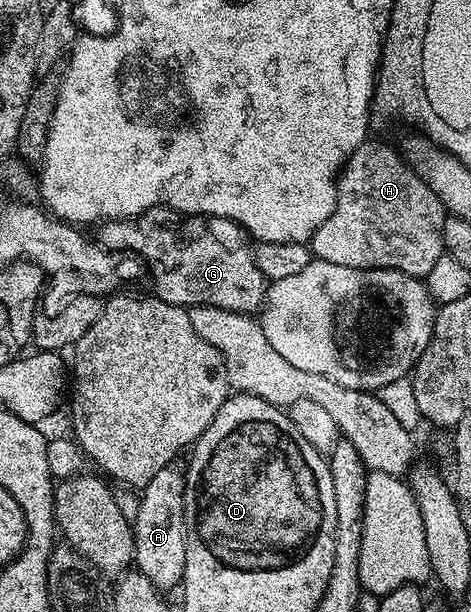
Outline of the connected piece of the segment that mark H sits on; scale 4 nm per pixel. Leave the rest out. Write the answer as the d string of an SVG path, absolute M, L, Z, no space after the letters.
M372 141L363 142L340 171L334 212L330 212L327 220L312 233L311 253L330 264L346 264L363 270L397 270L403 274L427 276L445 254L442 240L446 217L444 205L399 153L396 155L384 142Z

